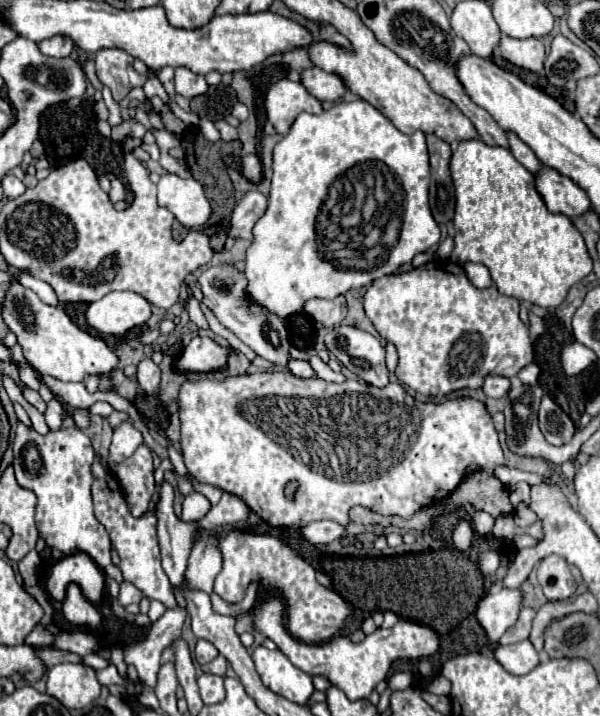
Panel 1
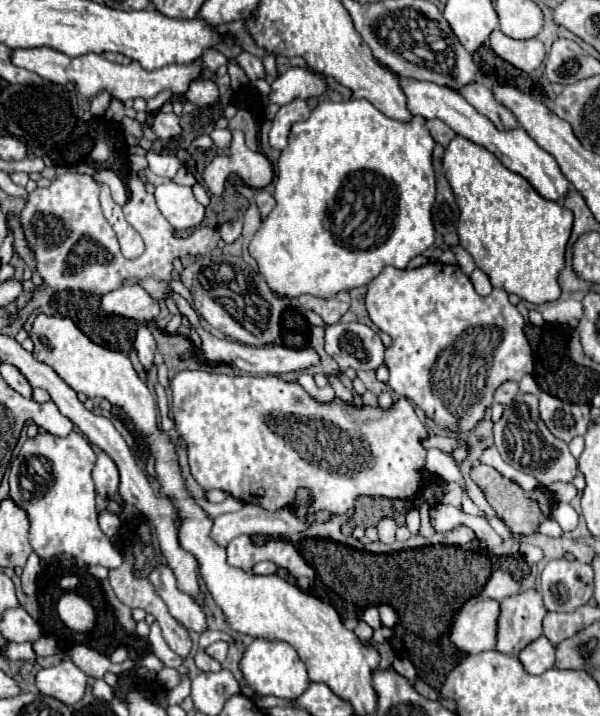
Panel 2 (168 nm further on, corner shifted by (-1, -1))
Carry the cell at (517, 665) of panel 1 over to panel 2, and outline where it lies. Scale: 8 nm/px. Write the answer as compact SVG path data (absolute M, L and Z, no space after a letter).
M535 639L529 647L525 647L525 651L519 653L519 659L525 667L525 671L529 671L531 675L541 675L547 669L555 667L555 645L547 639Z

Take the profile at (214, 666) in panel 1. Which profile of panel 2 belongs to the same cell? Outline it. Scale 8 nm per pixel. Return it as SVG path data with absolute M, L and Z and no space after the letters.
M197 651L197 653L195 653L195 665L197 665L201 671L219 671L219 669L221 669L221 663L215 661L213 657L209 657L205 651Z

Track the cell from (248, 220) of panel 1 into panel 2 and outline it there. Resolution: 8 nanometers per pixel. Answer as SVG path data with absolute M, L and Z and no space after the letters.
M257 189L257 193L255 193L255 203L257 203L257 207L259 207L259 211L261 211L263 217L267 217L267 215L271 213L271 209L275 207L273 195L267 193L265 189Z

